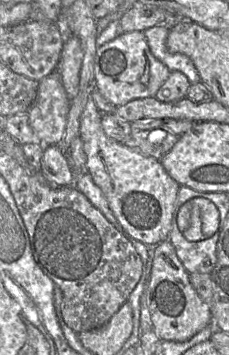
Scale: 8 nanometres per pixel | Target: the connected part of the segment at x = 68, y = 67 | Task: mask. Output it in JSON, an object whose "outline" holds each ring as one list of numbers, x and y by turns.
{"outline":[[75,36,68,37,62,48,56,71,59,73,68,99,71,101,78,94,83,51,80,41]]}

